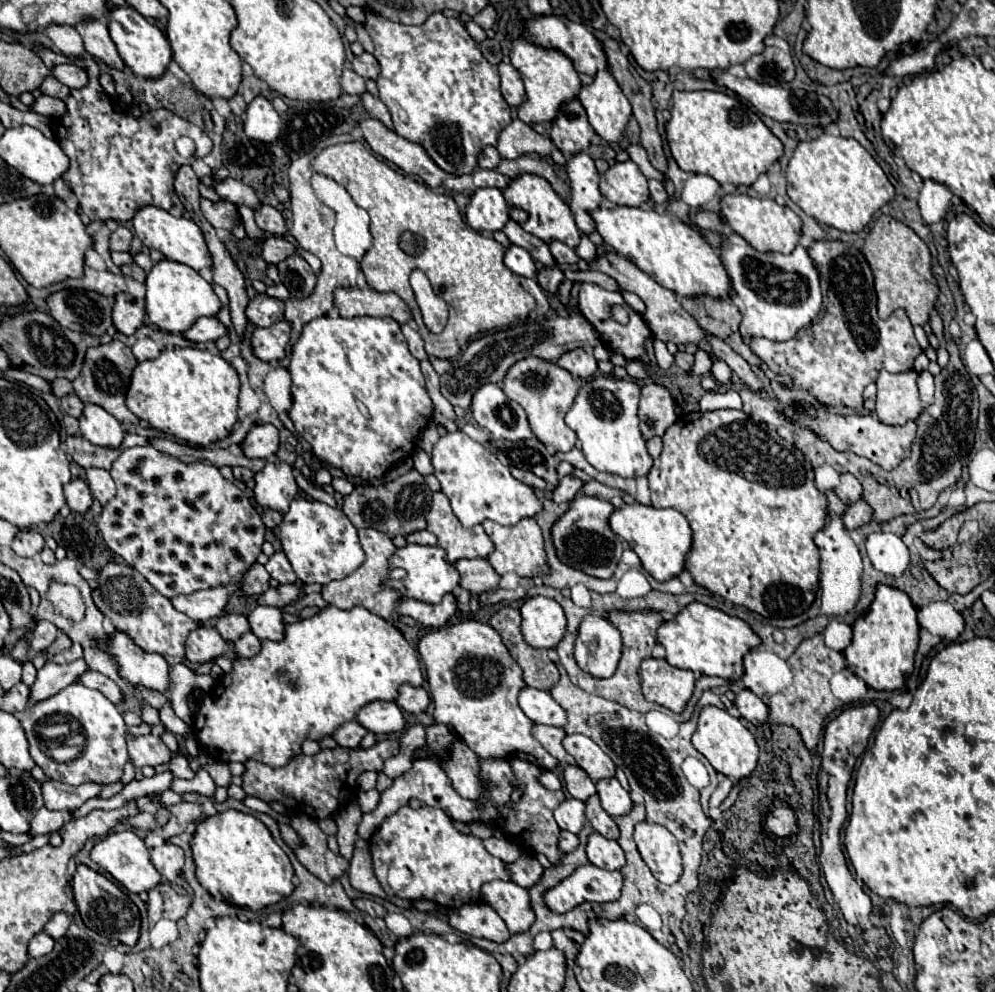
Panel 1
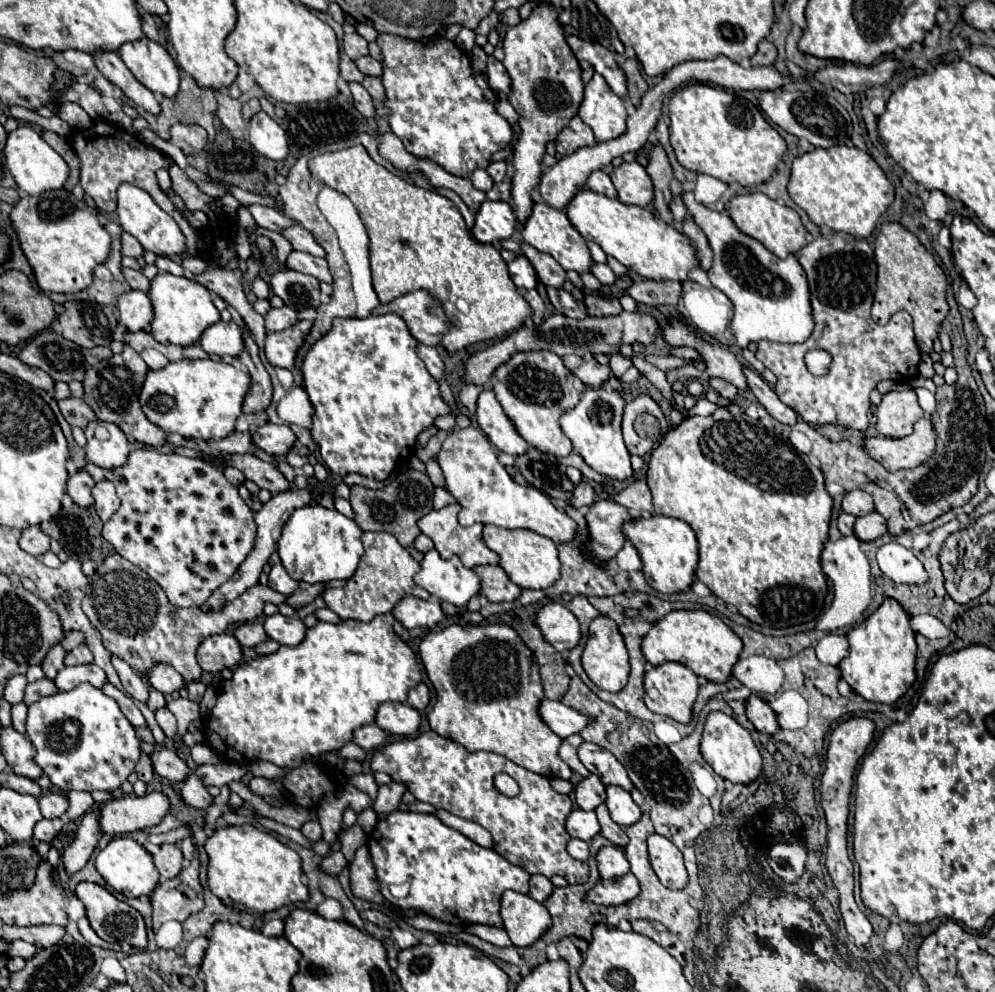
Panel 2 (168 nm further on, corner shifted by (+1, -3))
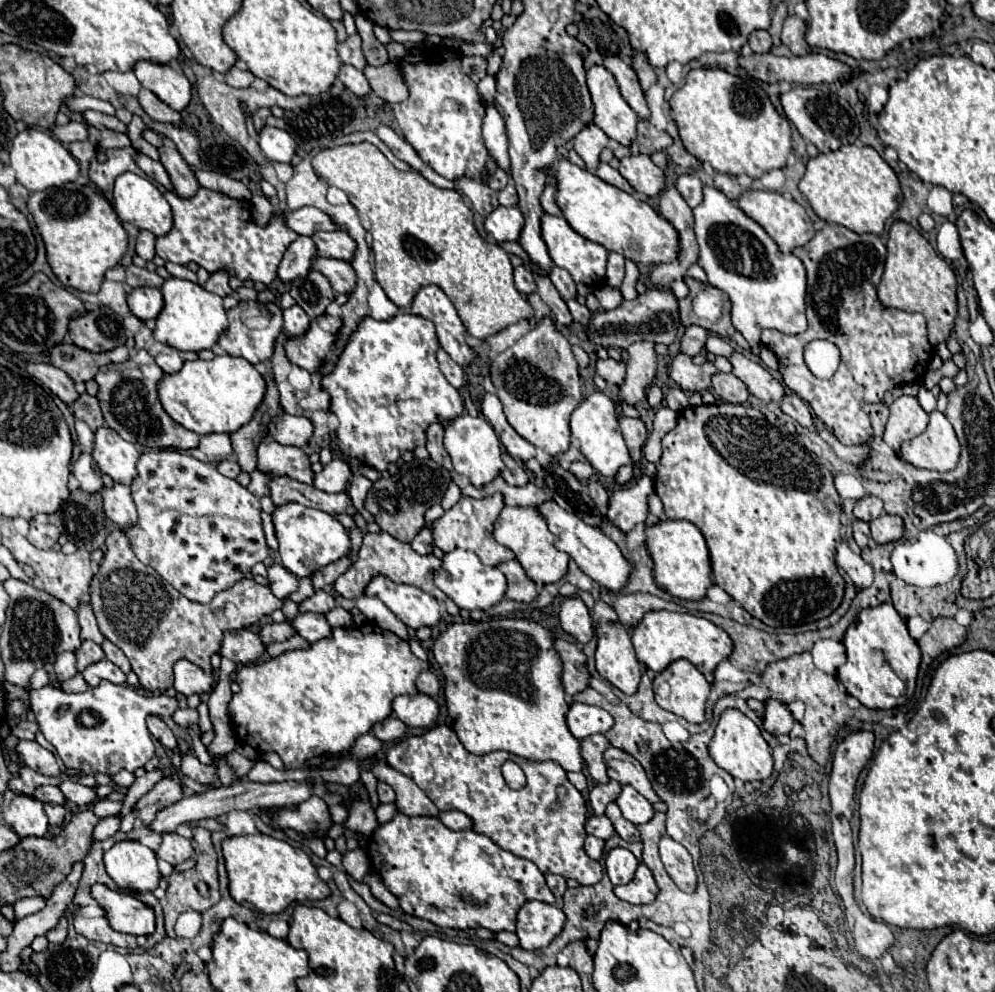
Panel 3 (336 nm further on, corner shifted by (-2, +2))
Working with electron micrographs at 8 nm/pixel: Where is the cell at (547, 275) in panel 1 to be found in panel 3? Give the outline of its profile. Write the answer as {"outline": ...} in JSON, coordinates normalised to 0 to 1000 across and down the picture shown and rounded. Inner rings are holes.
{"outline":[[[570,301],[568,305],[570,305],[570,309],[572,309],[572,314],[574,314],[576,322],[578,322],[578,324],[582,324],[584,328],[586,328],[586,326],[590,326],[590,322],[594,322],[594,314],[592,314],[588,307],[580,305],[580,301]]]}

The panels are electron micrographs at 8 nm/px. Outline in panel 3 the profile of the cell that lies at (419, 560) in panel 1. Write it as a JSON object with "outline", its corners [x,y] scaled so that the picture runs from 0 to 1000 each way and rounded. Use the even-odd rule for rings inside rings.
{"outline":[[[457,553],[453,557],[447,557],[443,564],[443,572],[437,578],[435,588],[457,606],[459,612],[475,616],[475,614],[491,614],[495,610],[499,610],[506,600],[508,600],[508,580],[499,574],[499,572],[489,572],[485,568],[481,568],[481,561],[469,553]]]}

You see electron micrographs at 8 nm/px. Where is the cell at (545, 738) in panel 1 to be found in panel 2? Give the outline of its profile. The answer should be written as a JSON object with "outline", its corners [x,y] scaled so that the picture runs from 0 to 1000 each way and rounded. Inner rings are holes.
{"outline":[[[577,740],[577,742],[567,744],[567,748],[565,748],[565,752],[563,752],[563,764],[565,764],[577,778],[581,778],[581,780],[585,780],[585,782],[593,782],[593,778],[589,776],[589,772],[583,768],[583,764],[581,764],[581,760],[579,760],[579,756],[581,756],[581,752],[583,752],[585,748],[587,748],[587,746],[585,746],[583,740]]]}

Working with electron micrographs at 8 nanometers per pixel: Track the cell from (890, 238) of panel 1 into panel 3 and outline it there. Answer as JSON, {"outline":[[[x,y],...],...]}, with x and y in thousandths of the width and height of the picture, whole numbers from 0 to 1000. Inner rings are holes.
{"outline":[[[899,223],[893,231],[891,241],[891,261],[889,275],[881,287],[881,299],[887,309],[897,309],[906,314],[922,314],[932,324],[932,340],[938,350],[952,344],[962,318],[962,283],[958,271],[948,259],[940,255],[934,243],[914,225]]]}

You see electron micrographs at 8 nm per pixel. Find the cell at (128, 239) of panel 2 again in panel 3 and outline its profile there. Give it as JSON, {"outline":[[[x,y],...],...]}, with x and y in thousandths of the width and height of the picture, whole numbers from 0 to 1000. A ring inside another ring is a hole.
{"outline":[[[140,233],[136,253],[146,263],[152,263],[154,257],[156,257],[156,237],[152,237],[152,233]]]}

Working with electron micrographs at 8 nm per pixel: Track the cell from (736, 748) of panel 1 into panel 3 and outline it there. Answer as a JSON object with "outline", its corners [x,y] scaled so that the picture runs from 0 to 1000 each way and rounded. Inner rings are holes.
{"outline":[[[729,715],[719,733],[719,741],[713,749],[713,761],[721,773],[729,775],[735,783],[745,787],[769,787],[777,777],[777,765],[771,747],[765,743],[763,733],[745,717]]]}

